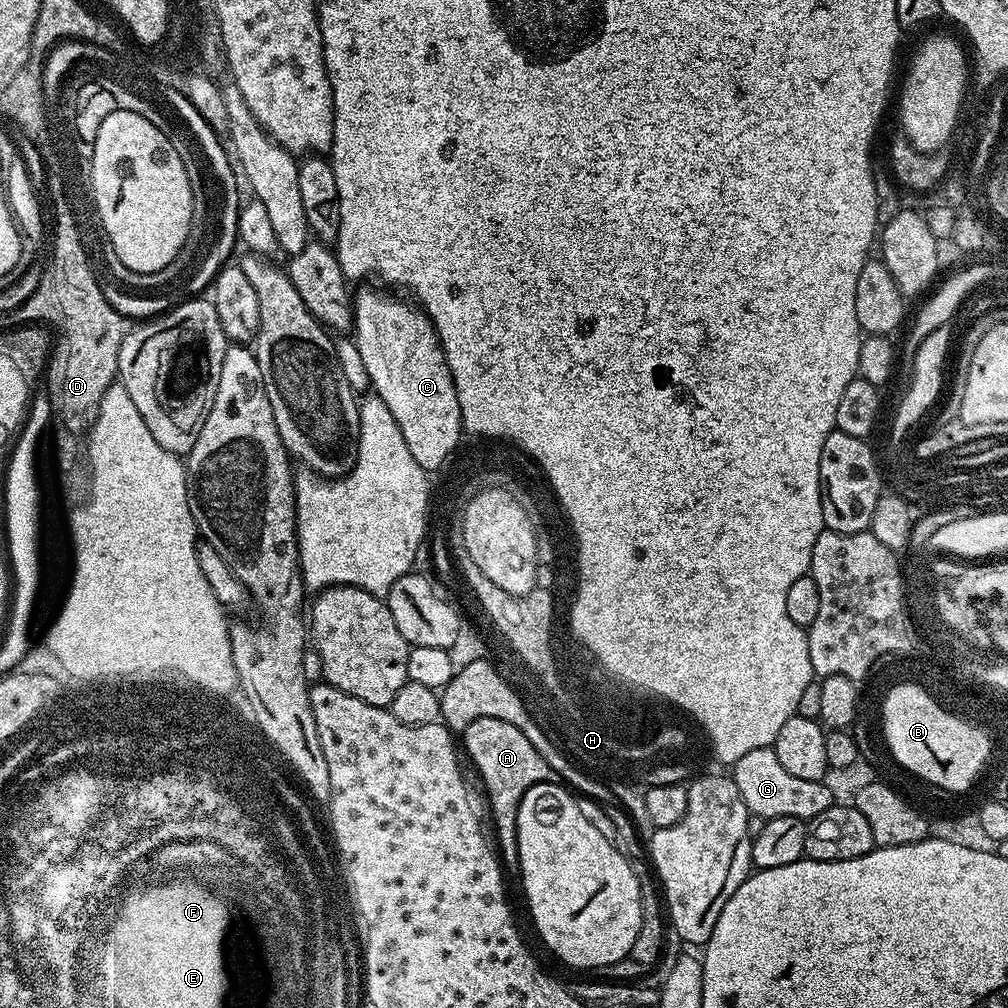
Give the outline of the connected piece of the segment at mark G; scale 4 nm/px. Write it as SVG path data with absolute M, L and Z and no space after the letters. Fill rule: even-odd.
M772 746L742 754L742 758L731 765L730 775L738 786L738 794L742 794L742 802L746 802L749 813L764 817L767 821L779 816L789 816L807 822L834 803L834 796L824 780L807 780L789 774L782 762L778 762L778 754Z

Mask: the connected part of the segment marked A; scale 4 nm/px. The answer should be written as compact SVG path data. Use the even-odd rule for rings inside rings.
M470 726L462 733L462 748L468 751L484 788L488 791L488 804L492 807L492 820L496 823L496 840L498 856L505 865L519 865L520 851L516 845L516 815L520 809L522 798L528 784L528 766L547 766L542 764L542 758L534 754L534 746L526 744L522 738L478 738L478 732L472 732ZM464 740L464 744L463 744ZM500 843L500 848L499 844Z

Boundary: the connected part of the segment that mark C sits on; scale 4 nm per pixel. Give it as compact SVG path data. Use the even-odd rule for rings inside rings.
M364 288L360 293L357 291L354 296L354 339L358 354L362 354L362 362L366 366L371 391L380 401L386 402L385 409L390 410L394 422L398 422L402 438L406 438L406 446L410 446L410 454L414 454L414 462L432 474L435 468L447 462L448 455L460 444L460 394L454 386L452 371L440 345L440 334L432 325L432 319L423 308L409 300L399 300L376 288Z

